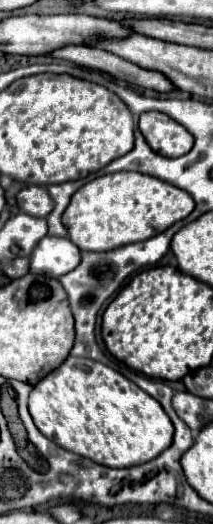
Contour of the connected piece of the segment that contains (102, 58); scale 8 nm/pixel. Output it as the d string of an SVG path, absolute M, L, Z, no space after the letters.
M62 46L60 50L54 50L48 56L58 58L58 60L68 60L68 62L74 62L74 64L80 64L80 66L86 66L86 68L94 68L94 70L106 72L106 74L118 78L118 80L124 80L128 84L150 88L150 90L156 90L156 92L174 90L174 86L168 82L168 78L164 78L164 74L140 68L140 66L120 58L120 56L114 56L114 54L98 50L98 48Z

